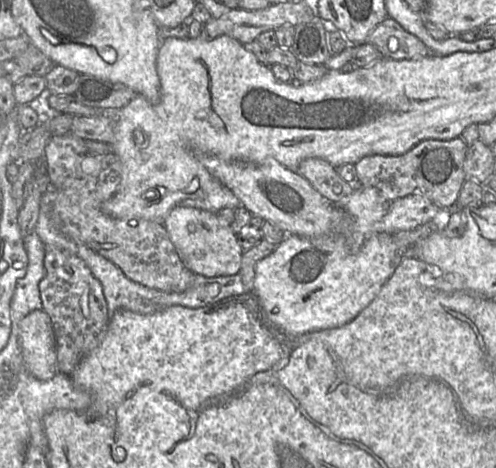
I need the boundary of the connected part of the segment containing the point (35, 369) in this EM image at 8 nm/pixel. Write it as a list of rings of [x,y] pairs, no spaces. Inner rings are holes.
[[[43,309],[30,312],[20,322],[20,345],[26,369],[35,378],[45,381],[58,373],[55,334]]]

